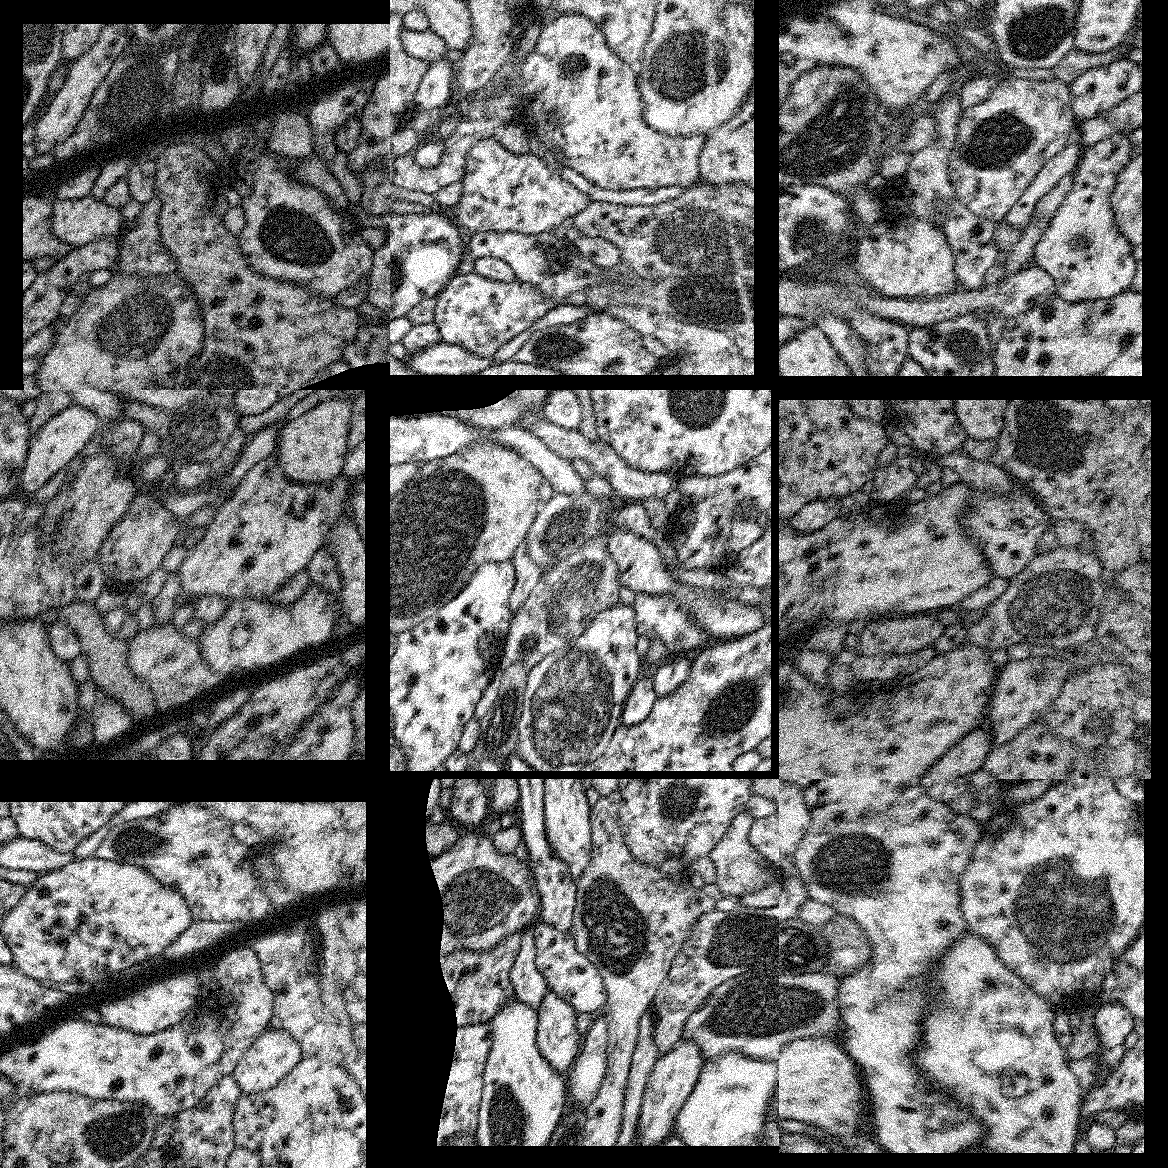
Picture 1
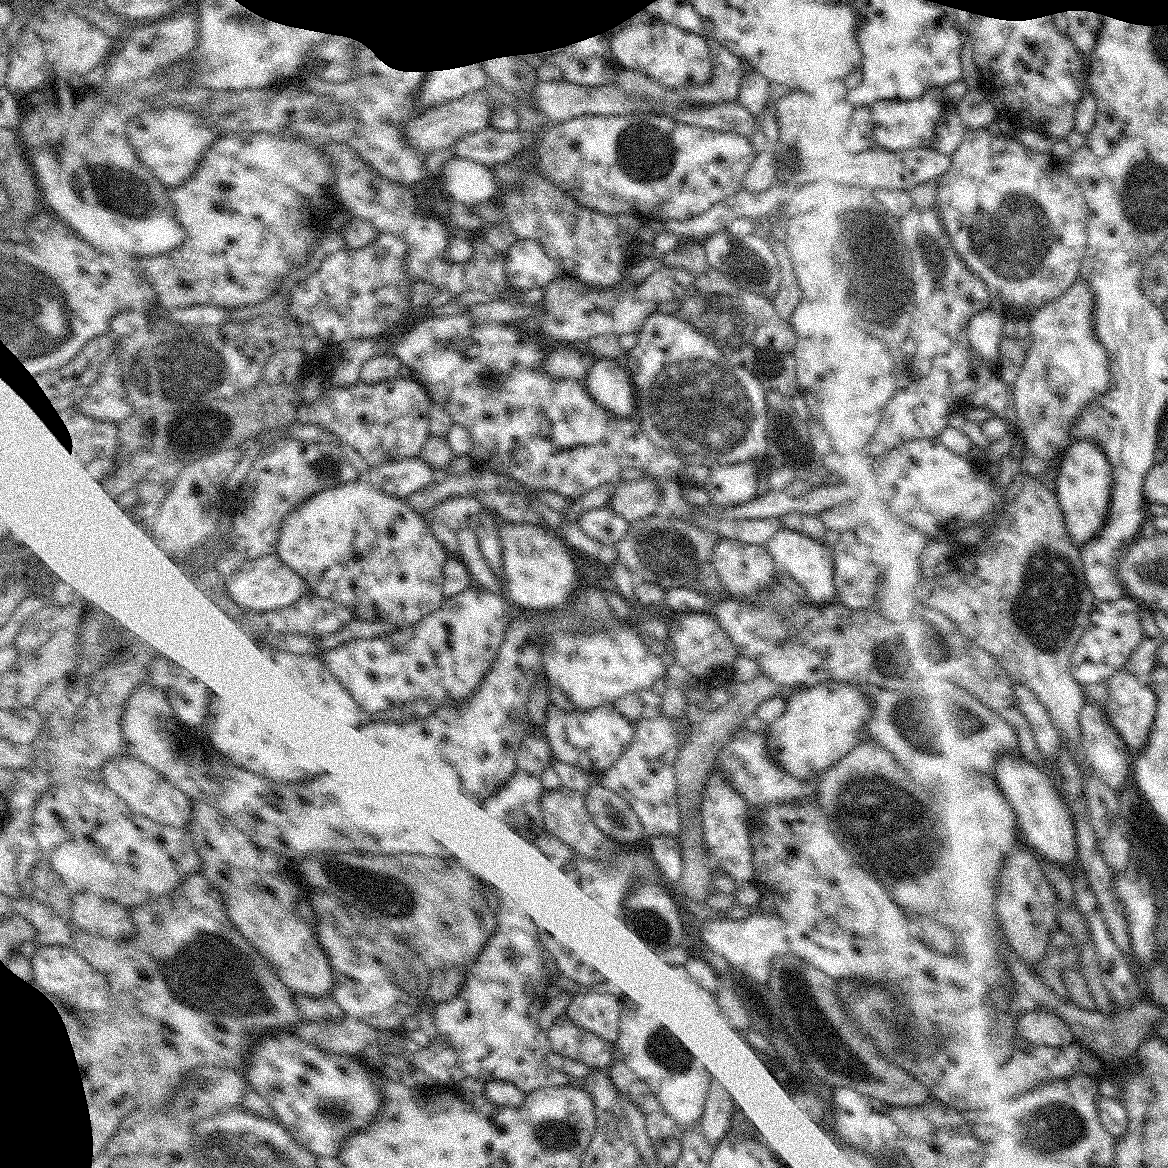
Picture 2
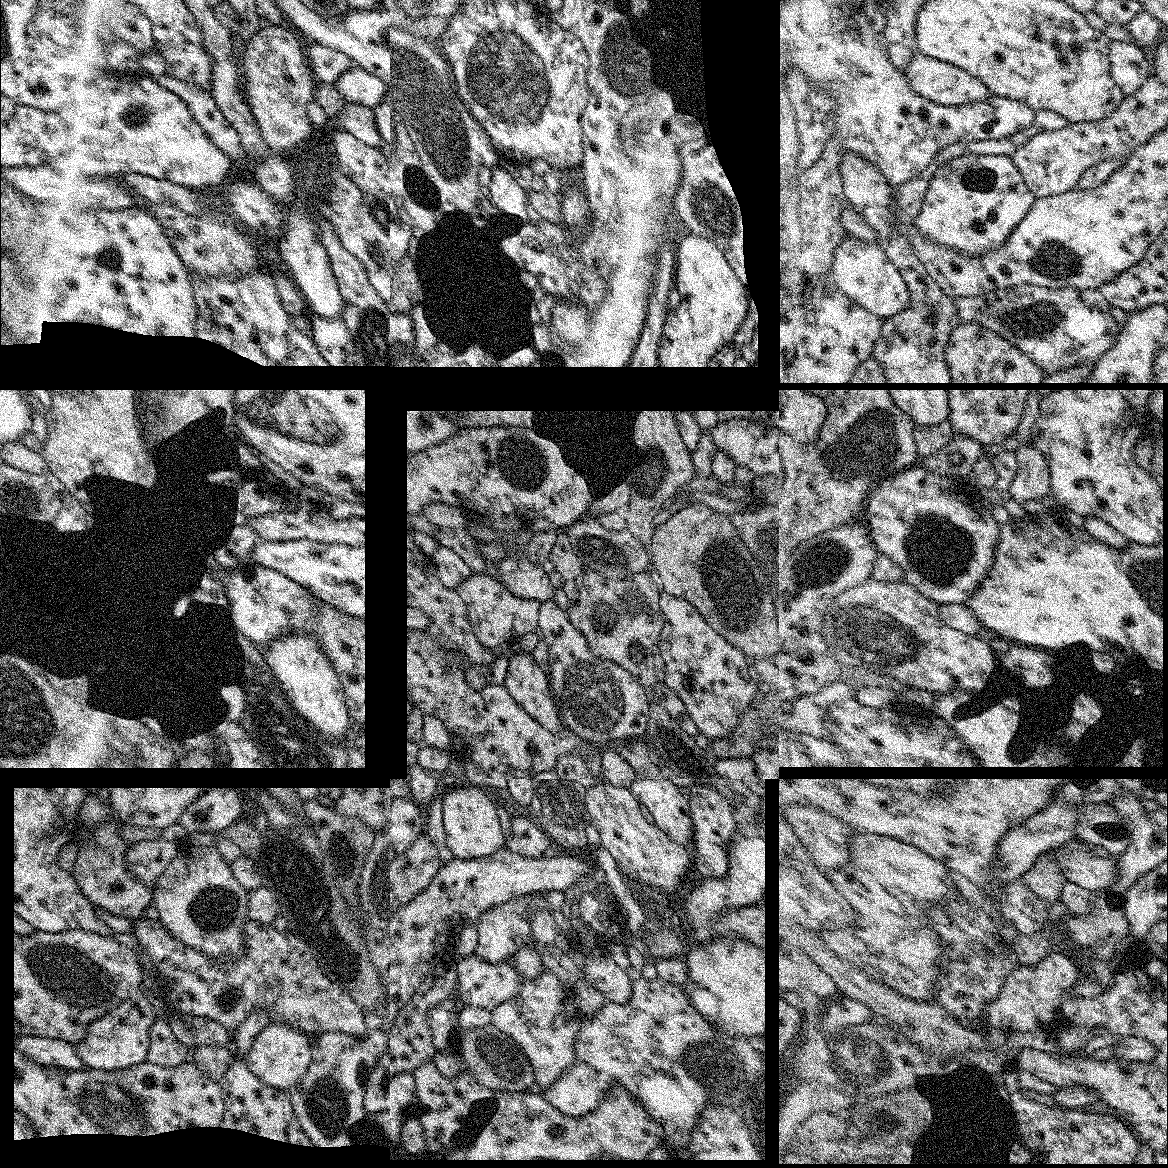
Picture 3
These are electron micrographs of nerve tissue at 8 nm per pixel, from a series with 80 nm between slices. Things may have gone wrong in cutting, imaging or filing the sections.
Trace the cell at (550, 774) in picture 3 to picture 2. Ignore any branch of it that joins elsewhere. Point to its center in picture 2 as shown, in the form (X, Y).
(638, 501)

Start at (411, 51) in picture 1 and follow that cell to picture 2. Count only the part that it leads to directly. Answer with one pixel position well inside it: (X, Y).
(492, 147)

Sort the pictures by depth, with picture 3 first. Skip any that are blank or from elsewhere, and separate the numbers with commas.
3, 2, 1

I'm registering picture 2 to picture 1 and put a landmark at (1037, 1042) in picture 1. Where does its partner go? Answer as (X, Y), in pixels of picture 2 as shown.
(1041, 350)

